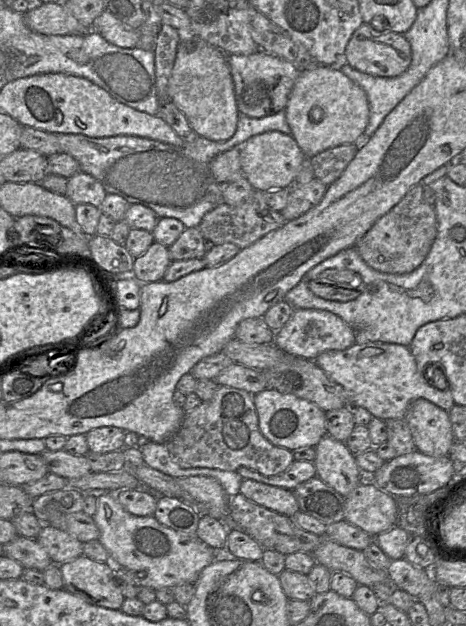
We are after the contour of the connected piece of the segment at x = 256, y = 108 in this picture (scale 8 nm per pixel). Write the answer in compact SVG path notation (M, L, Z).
M261 50L247 55L227 55L227 62L234 84L235 100L239 115L243 114L251 118L260 118L285 109L300 69L291 62Z

